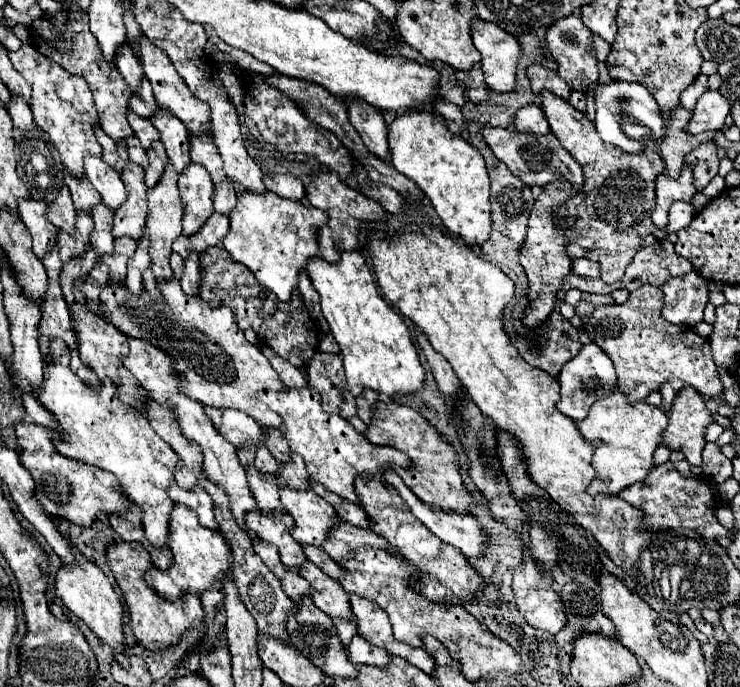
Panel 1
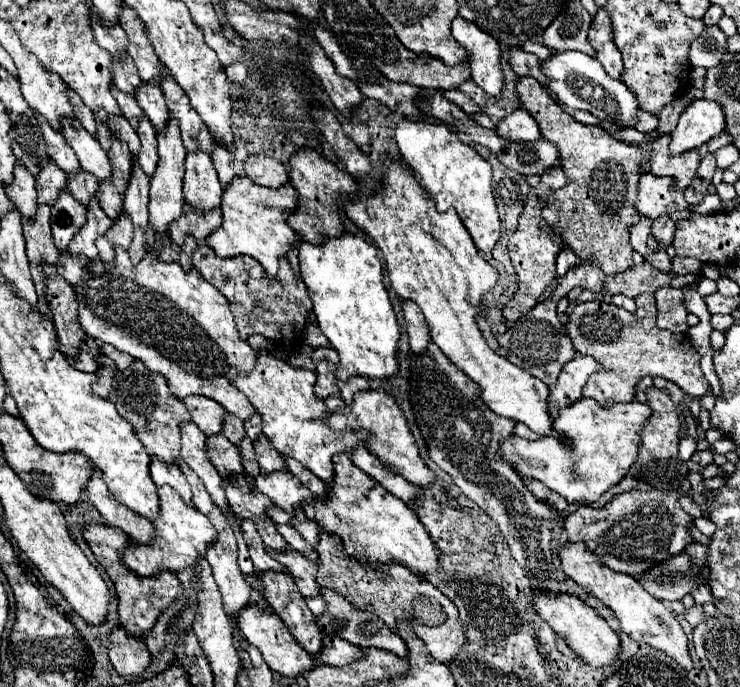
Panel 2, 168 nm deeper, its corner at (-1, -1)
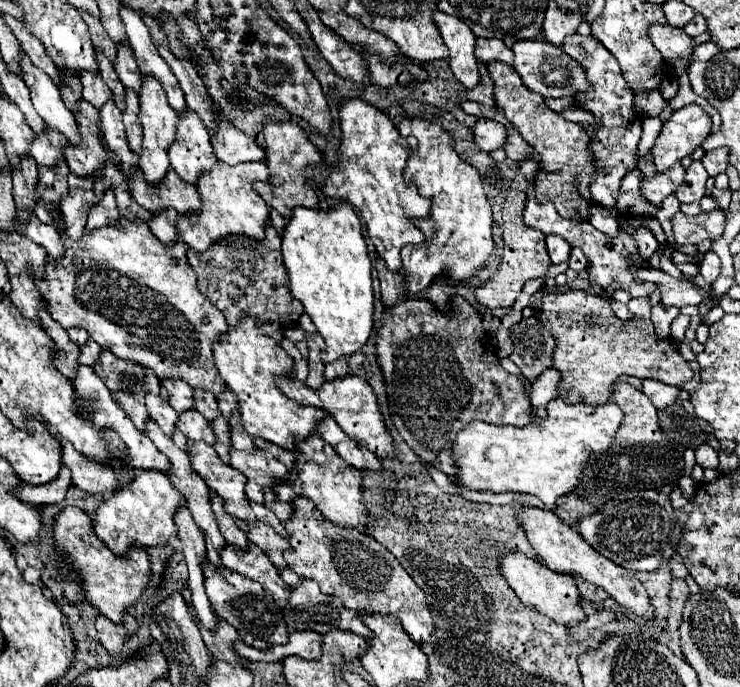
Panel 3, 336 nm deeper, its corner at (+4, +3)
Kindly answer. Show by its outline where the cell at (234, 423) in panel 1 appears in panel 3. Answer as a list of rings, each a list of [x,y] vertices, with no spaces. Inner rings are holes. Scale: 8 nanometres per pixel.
[[[167,378],[161,380],[161,386],[167,390],[169,394],[169,404],[171,408],[175,408],[175,412],[185,412],[193,408],[193,388],[187,386],[183,380],[175,380],[175,378]]]

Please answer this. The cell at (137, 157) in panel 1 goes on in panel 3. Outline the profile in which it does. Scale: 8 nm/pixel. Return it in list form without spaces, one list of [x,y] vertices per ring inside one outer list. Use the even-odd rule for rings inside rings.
[[[81,72],[81,84],[83,84],[83,98],[93,104],[95,108],[101,108],[105,104],[107,98],[111,98],[111,90],[107,88],[107,84],[101,80],[99,74]]]

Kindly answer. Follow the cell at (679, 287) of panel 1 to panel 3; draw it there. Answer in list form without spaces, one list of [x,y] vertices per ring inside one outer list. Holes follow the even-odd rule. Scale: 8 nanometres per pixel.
[[[655,304],[653,310],[651,310],[651,320],[655,324],[655,332],[657,332],[657,340],[667,340],[671,336],[669,328],[671,328],[671,322],[679,316],[679,308],[677,306],[671,306],[671,308],[665,308],[661,304]]]

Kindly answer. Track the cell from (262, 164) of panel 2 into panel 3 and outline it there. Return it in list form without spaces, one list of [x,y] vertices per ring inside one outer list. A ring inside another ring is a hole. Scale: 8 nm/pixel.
[[[215,110],[217,128],[211,136],[211,144],[215,156],[225,164],[241,164],[241,162],[263,162],[265,152],[255,144],[255,140],[243,134],[237,126],[233,126],[221,110]]]

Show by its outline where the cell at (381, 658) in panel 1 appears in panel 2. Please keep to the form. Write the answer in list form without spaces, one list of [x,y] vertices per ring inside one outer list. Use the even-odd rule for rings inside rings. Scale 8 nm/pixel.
[[[324,636],[322,654],[314,656],[314,658],[322,660],[324,664],[330,664],[330,666],[344,666],[344,664],[348,664],[352,660],[360,660],[364,656],[366,656],[364,648],[338,640],[338,636]]]

